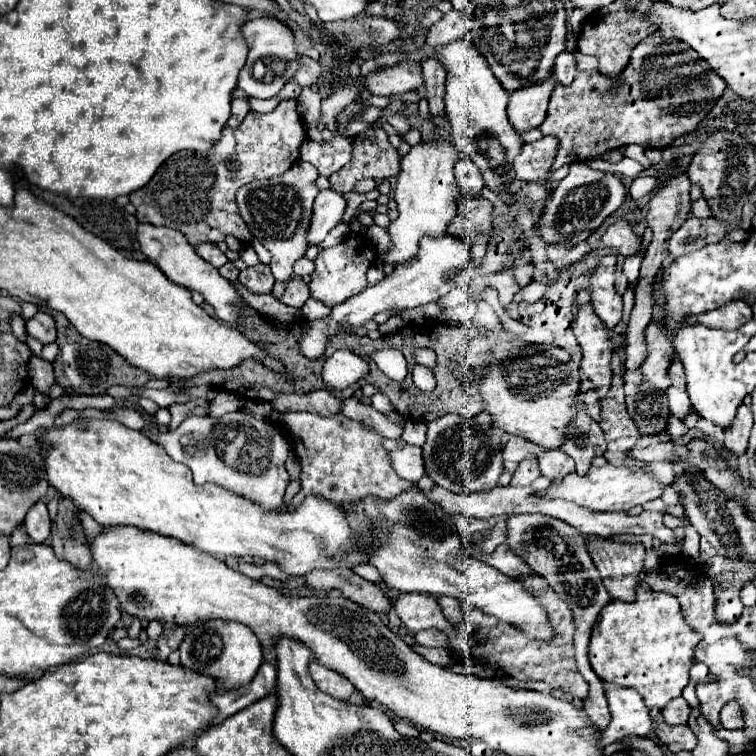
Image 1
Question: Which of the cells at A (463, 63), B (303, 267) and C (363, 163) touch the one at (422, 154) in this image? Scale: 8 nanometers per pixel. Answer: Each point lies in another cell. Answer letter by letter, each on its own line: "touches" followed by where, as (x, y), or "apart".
A: touches (455, 147)
B: apart
C: touches (400, 166)

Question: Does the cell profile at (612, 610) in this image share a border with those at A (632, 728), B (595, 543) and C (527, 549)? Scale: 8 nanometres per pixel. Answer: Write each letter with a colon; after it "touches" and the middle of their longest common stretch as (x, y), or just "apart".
A: touches (630, 688)
B: touches (626, 600)
C: touches (588, 645)

